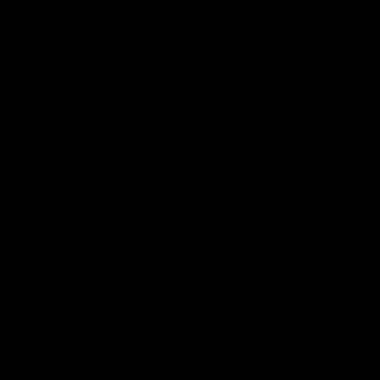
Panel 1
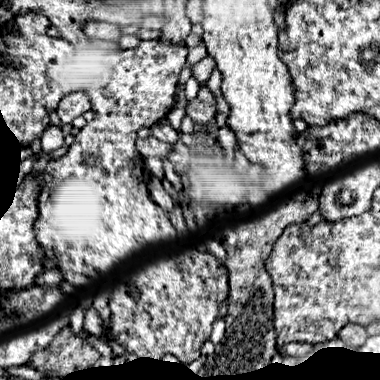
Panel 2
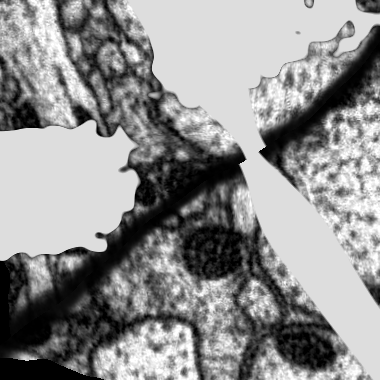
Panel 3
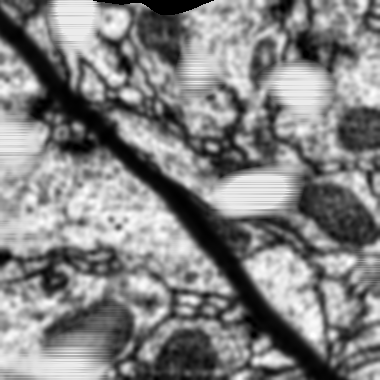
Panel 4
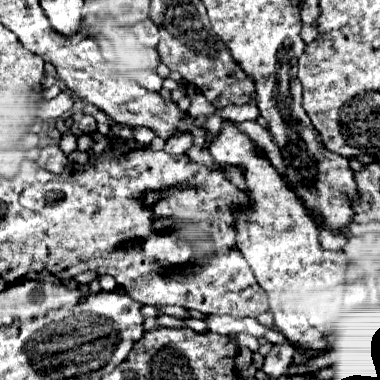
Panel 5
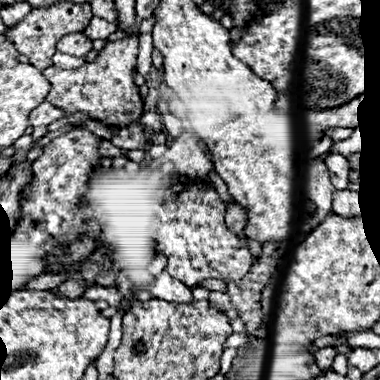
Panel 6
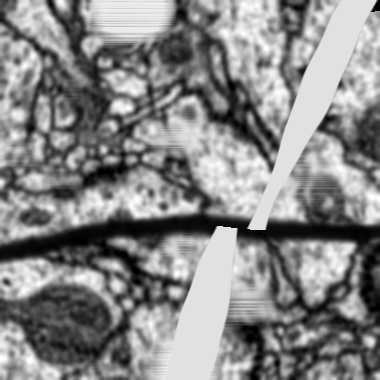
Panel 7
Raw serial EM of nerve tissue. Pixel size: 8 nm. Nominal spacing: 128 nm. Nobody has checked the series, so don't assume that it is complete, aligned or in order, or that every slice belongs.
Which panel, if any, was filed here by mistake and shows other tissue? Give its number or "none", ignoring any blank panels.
3

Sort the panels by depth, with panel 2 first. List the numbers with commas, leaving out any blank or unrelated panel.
2, 6, 7, 5, 4

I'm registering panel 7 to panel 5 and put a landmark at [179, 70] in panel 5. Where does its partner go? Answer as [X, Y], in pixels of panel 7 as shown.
[164, 91]

